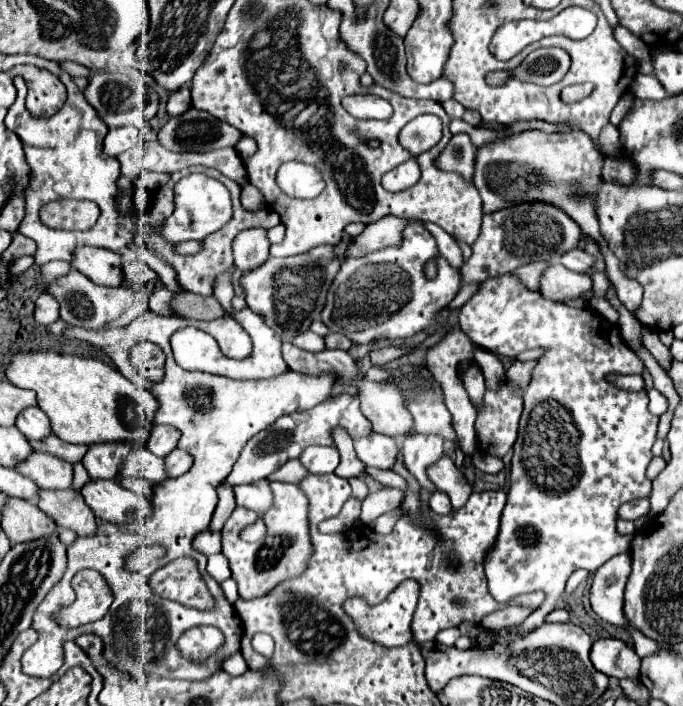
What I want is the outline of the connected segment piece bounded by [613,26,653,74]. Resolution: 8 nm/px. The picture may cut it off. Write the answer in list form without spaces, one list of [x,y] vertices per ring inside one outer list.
[[[615,26],[615,38],[617,38],[617,42],[637,60],[637,64],[639,64],[639,72],[641,74],[653,74],[653,64],[651,64],[651,56],[649,56],[649,52],[647,52],[647,46],[635,36],[635,34],[631,34],[627,28],[623,28],[623,26]]]

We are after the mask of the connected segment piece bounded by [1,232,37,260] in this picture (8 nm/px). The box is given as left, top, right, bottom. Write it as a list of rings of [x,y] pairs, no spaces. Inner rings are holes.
[[[15,232],[11,246],[5,250],[5,254],[1,254],[1,258],[3,258],[3,260],[17,260],[17,258],[21,258],[21,256],[25,256],[25,254],[33,256],[33,254],[35,254],[35,248],[37,248],[37,246],[33,244],[31,238],[23,236],[21,232]]]

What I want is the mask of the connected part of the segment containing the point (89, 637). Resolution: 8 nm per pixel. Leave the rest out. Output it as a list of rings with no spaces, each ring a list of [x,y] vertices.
[[[81,634],[75,638],[75,644],[85,650],[85,654],[91,658],[91,656],[97,656],[103,652],[103,642],[97,634]]]

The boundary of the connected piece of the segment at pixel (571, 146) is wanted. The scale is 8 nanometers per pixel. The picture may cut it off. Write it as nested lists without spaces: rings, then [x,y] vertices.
[[[523,130],[515,132],[513,136],[499,136],[493,142],[477,148],[473,184],[481,194],[483,214],[491,214],[525,200],[549,200],[549,204],[559,204],[559,208],[567,212],[581,226],[581,230],[599,244],[605,256],[607,276],[615,284],[619,300],[627,306],[627,310],[633,312],[641,302],[641,286],[619,272],[617,258],[607,248],[599,232],[599,222],[595,218],[593,196],[601,178],[603,162],[605,158],[595,148],[593,138],[581,130],[569,130],[559,134]]]

